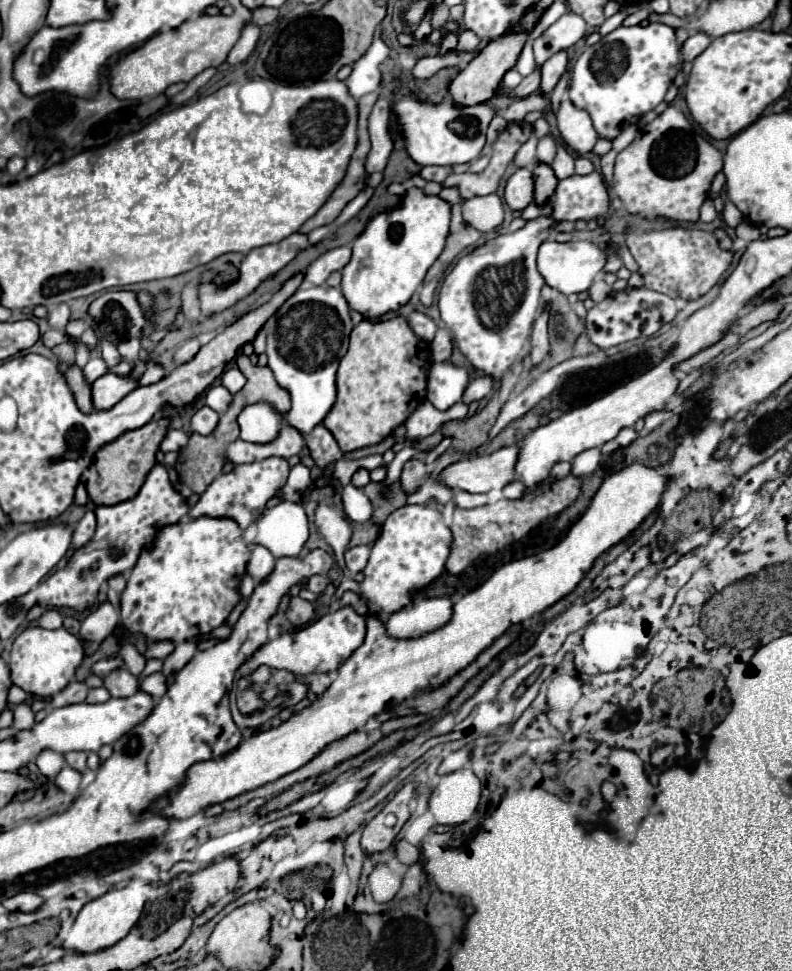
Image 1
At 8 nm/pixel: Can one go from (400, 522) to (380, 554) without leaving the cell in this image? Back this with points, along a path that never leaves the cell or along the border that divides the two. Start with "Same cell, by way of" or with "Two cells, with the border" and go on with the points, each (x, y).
Same cell, by way of (396, 551)

